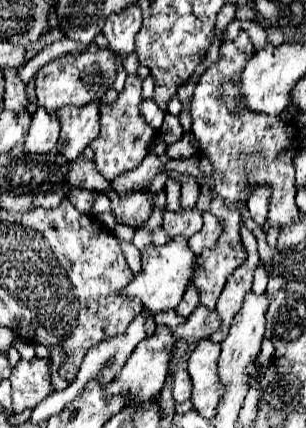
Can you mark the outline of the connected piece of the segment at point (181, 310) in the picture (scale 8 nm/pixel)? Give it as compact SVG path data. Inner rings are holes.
M189 283L189 287L187 287L187 291L185 291L185 295L183 295L183 299L175 311L183 317L189 317L191 311L197 307L197 303L199 303L199 291L195 289L193 283Z

